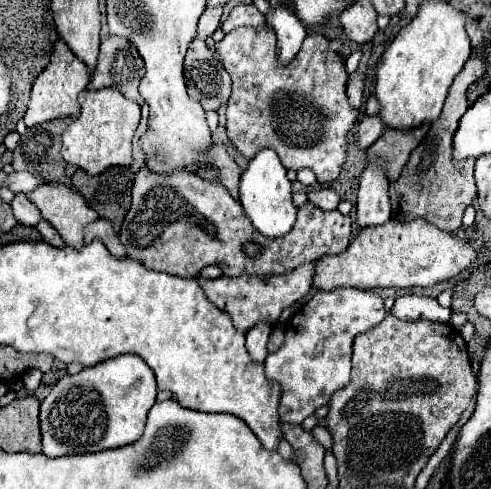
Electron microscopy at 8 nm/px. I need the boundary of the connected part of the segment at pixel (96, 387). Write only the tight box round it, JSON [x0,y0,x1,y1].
[41,354,157,458]

